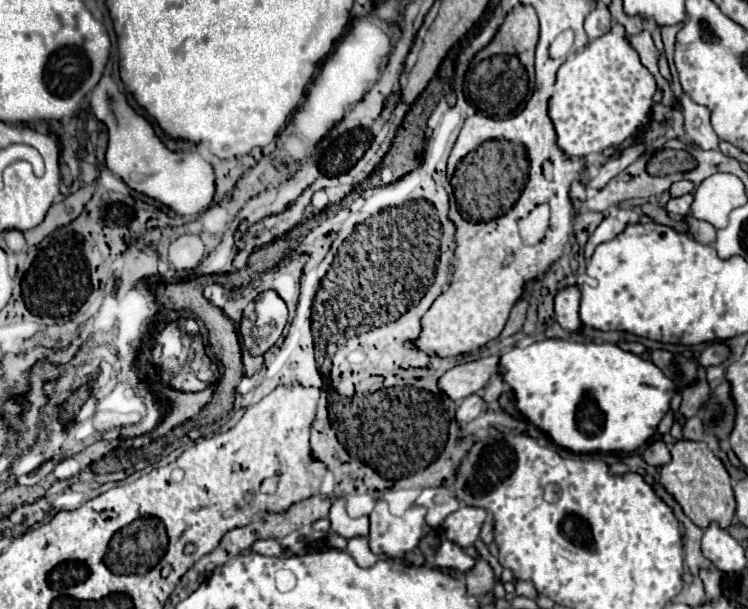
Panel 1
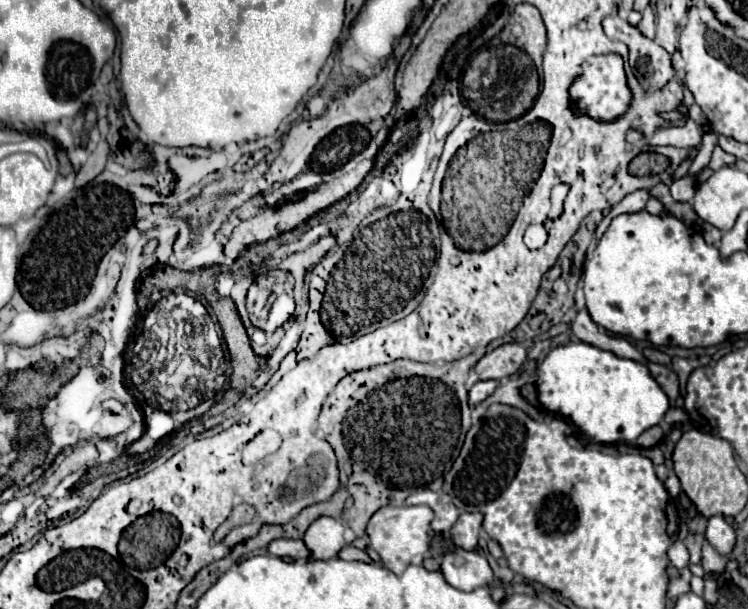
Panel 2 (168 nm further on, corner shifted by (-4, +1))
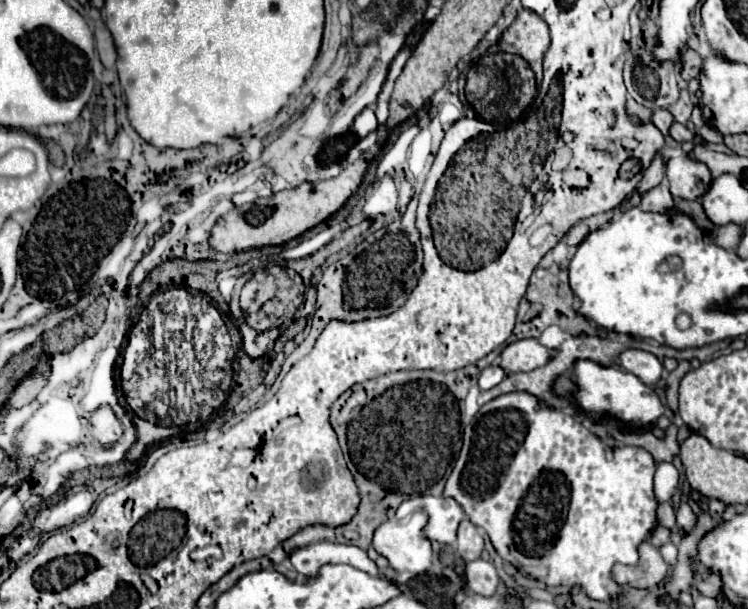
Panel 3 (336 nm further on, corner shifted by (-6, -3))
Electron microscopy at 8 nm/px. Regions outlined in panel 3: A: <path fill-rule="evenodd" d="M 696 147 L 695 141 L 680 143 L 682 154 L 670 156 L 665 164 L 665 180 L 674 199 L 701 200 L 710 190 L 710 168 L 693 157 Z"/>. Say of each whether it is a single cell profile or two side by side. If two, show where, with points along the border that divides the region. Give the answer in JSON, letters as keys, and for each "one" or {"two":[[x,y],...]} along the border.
{"A":"one"}

